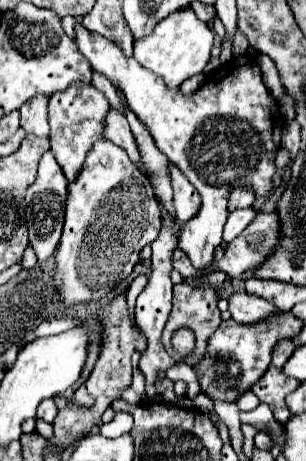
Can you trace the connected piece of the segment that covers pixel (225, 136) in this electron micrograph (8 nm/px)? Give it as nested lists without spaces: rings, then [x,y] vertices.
[[[79,23],[75,29],[77,29],[75,43],[79,51],[87,57],[91,67],[107,75],[113,81],[113,85],[123,91],[131,111],[137,113],[137,117],[147,125],[161,153],[165,153],[171,159],[171,163],[177,165],[183,171],[183,175],[189,179],[189,183],[199,191],[203,205],[195,215],[195,219],[183,223],[183,233],[179,235],[179,249],[183,249],[183,253],[191,259],[197,271],[207,269],[213,261],[215,249],[221,244],[221,233],[229,215],[229,209],[227,209],[229,193],[241,185],[251,185],[257,193],[263,193],[263,195],[267,195],[273,189],[275,153],[281,145],[281,113],[279,113],[277,101],[273,99],[269,89],[263,85],[257,59],[247,55],[233,57],[231,63],[221,65],[217,75],[207,77],[207,81],[195,93],[183,95],[179,89],[167,87],[159,75],[141,67],[133,57],[127,59],[117,49],[117,45],[111,45],[111,41],[107,41],[105,37],[99,37],[97,33],[89,33]]]

